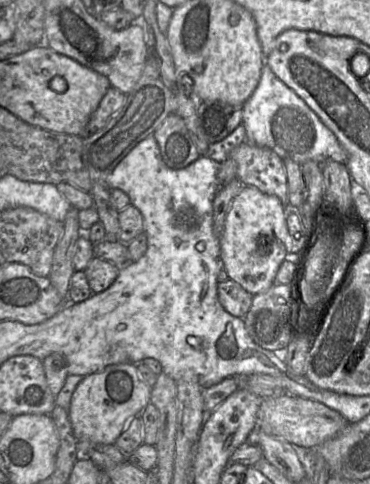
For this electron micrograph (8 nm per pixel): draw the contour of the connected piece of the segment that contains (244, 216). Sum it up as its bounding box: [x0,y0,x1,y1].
[220,186,290,296]

